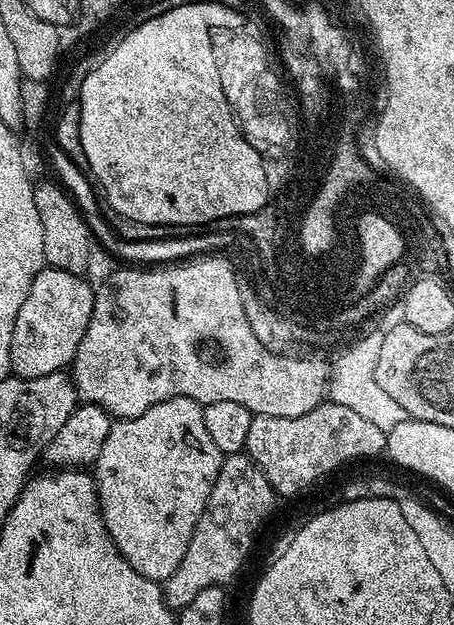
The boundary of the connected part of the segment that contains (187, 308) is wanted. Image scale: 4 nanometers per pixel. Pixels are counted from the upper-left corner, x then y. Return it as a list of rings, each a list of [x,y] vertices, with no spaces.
[[[205,256],[194,260],[183,260],[178,264],[168,265],[166,268],[123,268],[115,270],[95,290],[93,300],[93,316],[89,316],[89,328],[85,328],[85,336],[81,336],[81,344],[77,344],[75,358],[69,367],[69,377],[75,383],[75,393],[83,402],[92,402],[100,406],[112,419],[132,418],[141,416],[153,404],[161,404],[170,398],[191,398],[194,402],[206,404],[217,400],[230,400],[233,404],[241,404],[253,416],[285,416],[296,418],[305,416],[305,412],[313,412],[320,402],[324,401],[329,381],[329,366],[322,357],[316,362],[295,362],[295,358],[275,358],[275,354],[267,354],[255,338],[251,338],[248,330],[249,320],[245,316],[245,308],[239,306],[239,294],[235,294],[235,278],[231,270],[227,270],[227,262],[211,262]]]

